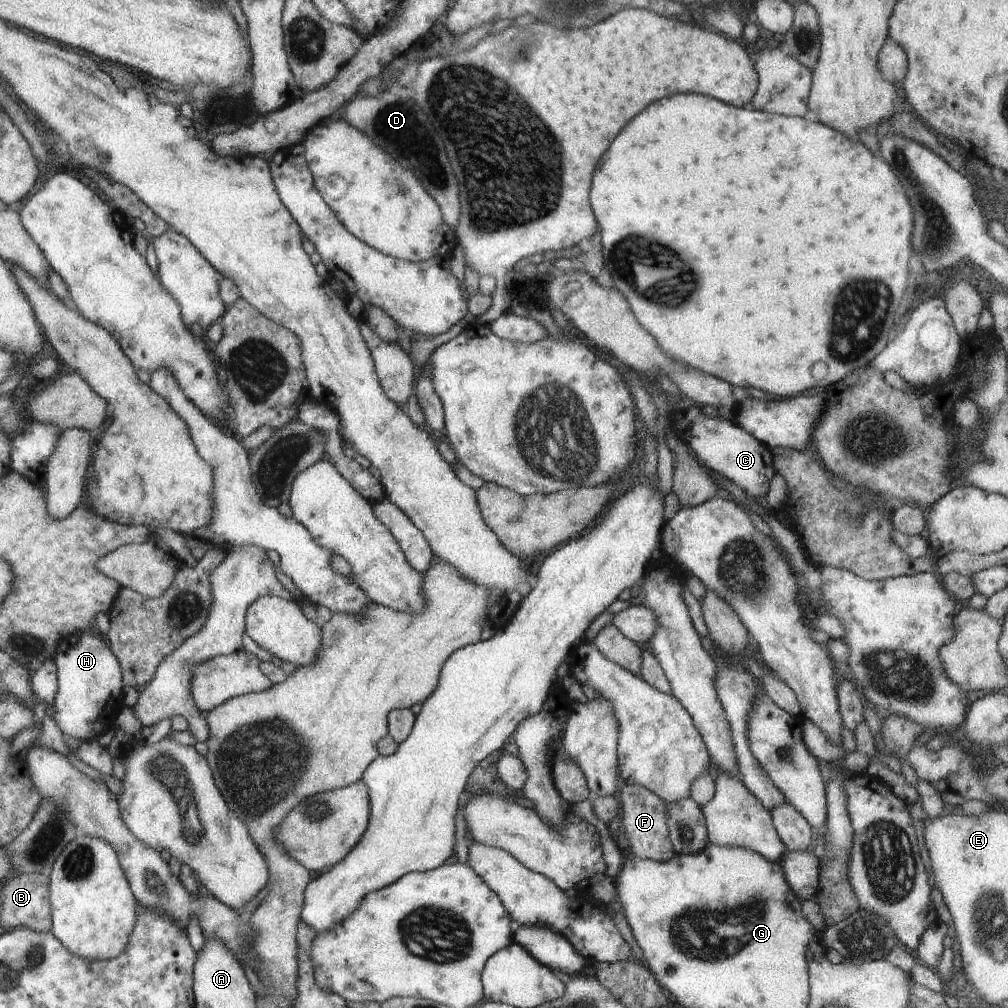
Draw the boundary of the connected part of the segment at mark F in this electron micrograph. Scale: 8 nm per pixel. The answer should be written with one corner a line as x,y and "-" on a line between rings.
622,782
617,795
620,804
621,829
630,840
627,850
639,859
652,859
660,862
670,860
675,852
669,840
667,803
652,791
634,782
630,784

